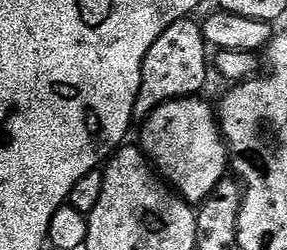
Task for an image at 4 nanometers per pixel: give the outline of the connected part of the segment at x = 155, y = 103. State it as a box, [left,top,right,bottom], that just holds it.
[134,17,208,121]

